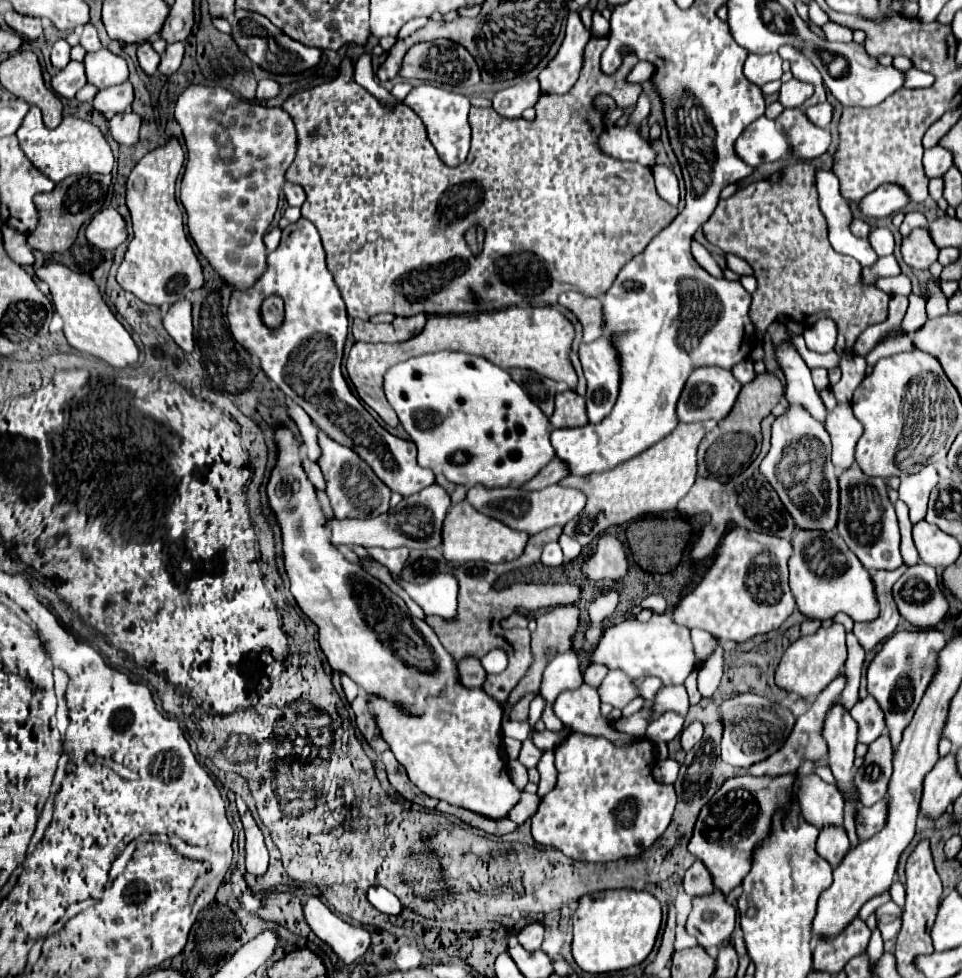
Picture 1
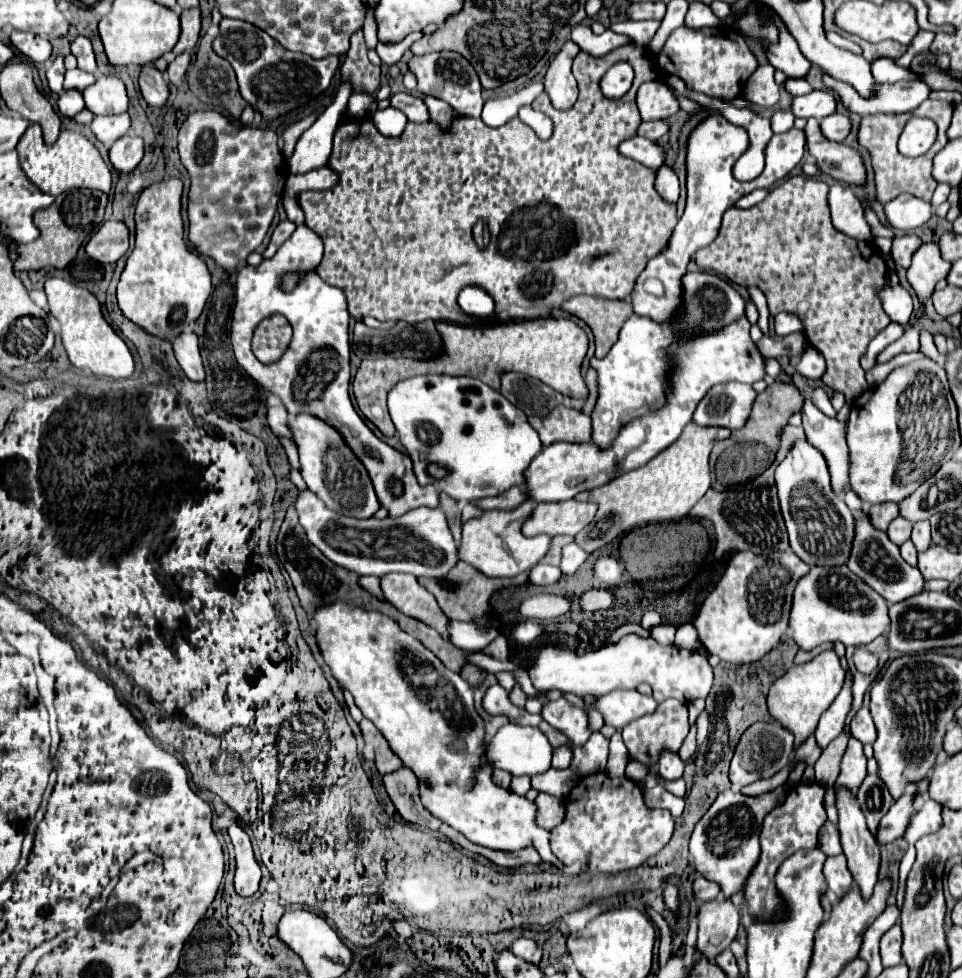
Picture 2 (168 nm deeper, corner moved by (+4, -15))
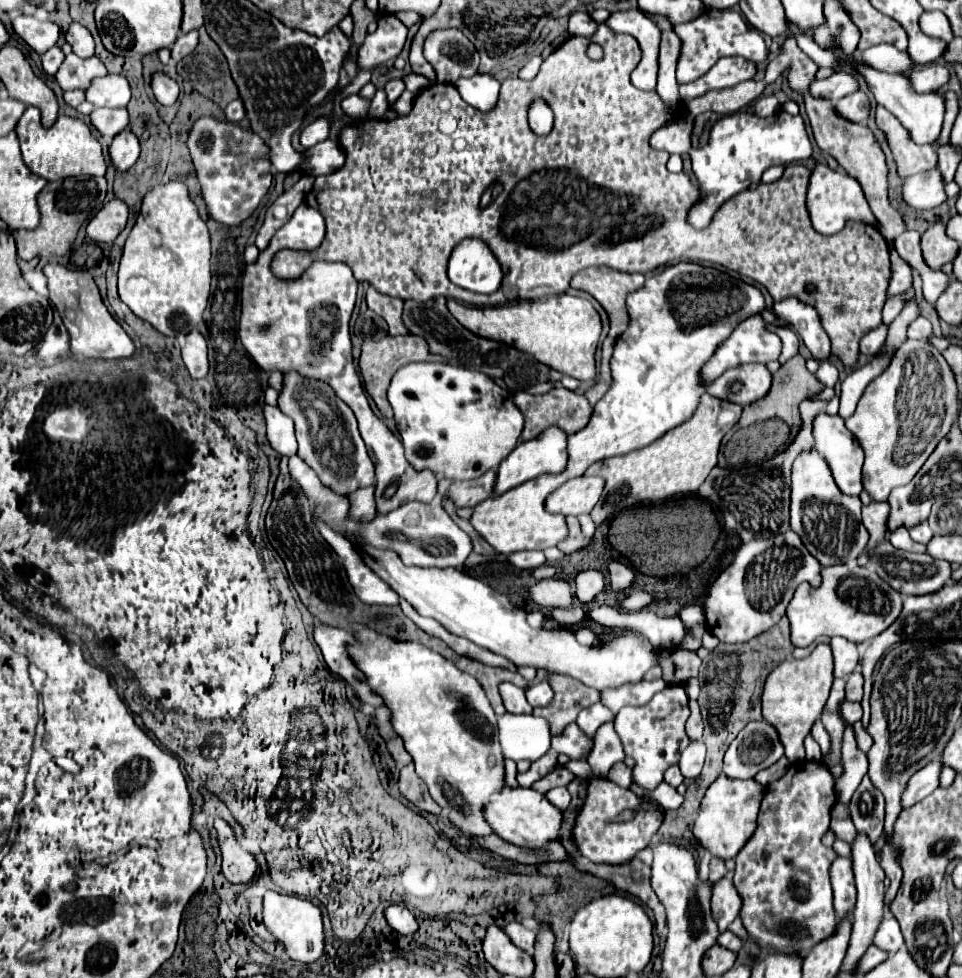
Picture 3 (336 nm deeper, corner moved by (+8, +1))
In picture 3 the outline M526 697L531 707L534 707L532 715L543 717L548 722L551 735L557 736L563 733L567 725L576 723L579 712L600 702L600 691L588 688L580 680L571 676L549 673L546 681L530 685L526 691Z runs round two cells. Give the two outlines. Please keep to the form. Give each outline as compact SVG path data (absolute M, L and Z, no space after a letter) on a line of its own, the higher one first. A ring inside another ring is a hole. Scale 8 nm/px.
M549 673L546 681L551 685L551 689L553 689L553 700L551 700L547 706L534 707L532 715L543 717L543 719L548 722L552 736L562 734L563 729L565 729L567 725L576 723L579 712L586 710L587 707L591 707L592 704L600 702L600 691L597 691L594 688L588 688L580 680L571 676Z
M547 681L531 684L526 691L527 701L529 701L531 707L547 706L553 700L553 696L553 689Z

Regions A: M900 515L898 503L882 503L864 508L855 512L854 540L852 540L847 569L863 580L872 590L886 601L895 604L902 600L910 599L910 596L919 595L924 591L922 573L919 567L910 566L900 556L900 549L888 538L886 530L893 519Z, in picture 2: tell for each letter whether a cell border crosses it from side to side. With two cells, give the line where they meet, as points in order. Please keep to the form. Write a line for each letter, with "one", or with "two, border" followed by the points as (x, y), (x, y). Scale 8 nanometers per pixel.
A: two, border (866, 508), (870, 521), (878, 529), (885, 531)

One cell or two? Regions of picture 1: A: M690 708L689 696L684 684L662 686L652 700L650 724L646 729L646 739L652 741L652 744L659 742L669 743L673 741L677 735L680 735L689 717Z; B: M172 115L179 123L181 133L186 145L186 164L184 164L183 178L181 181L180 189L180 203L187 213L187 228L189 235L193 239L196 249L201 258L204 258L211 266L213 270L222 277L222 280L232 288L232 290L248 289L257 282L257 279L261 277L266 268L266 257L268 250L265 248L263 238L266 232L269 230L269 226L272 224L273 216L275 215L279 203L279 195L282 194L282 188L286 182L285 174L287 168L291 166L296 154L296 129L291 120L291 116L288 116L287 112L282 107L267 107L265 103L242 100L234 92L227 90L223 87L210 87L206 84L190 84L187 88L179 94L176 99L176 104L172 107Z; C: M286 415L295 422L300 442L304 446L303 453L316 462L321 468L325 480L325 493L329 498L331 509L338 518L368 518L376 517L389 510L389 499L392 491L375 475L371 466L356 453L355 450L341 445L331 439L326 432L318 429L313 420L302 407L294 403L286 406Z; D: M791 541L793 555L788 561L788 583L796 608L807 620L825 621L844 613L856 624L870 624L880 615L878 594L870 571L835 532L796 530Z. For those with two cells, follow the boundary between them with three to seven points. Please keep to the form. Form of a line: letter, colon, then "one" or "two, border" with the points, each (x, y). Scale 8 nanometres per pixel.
A: two, border (686, 718), (674, 711), (668, 711), (650, 722)
B: one
C: two, border (320, 430), (317, 433), (319, 456), (316, 462)
D: one

